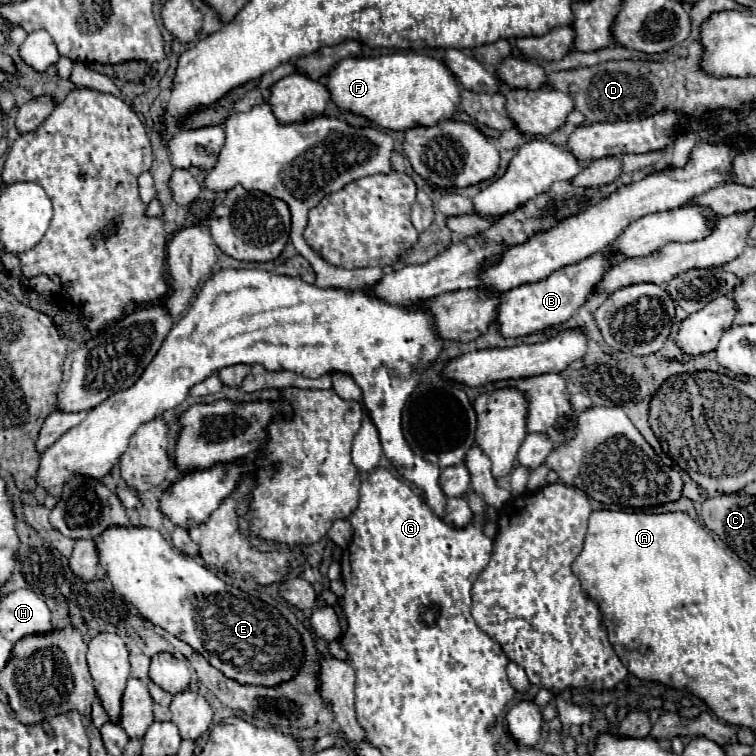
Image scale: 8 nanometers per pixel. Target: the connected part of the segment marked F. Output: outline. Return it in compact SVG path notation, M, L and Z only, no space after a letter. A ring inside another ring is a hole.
M396 51L380 57L344 58L324 78L330 100L342 112L368 118L380 128L408 130L450 118L460 104L460 84L450 70L423 52Z

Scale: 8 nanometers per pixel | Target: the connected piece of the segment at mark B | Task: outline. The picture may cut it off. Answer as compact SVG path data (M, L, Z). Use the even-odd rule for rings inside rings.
M608 248L602 254L592 254L572 266L564 266L544 280L522 284L500 296L500 314L496 314L496 326L504 338L522 338L542 332L554 324L566 322L592 294L596 282L610 268Z

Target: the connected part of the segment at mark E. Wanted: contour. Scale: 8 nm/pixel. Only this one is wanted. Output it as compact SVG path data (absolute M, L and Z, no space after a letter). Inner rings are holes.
M108 528L96 540L100 564L104 566L116 592L138 608L138 612L150 620L154 626L164 628L174 634L198 654L202 654L214 668L218 668L226 678L244 682L248 686L280 686L300 674L304 644L300 632L270 604L248 596L236 586L220 580L208 566L200 566L192 556L176 552L164 536L154 528Z

